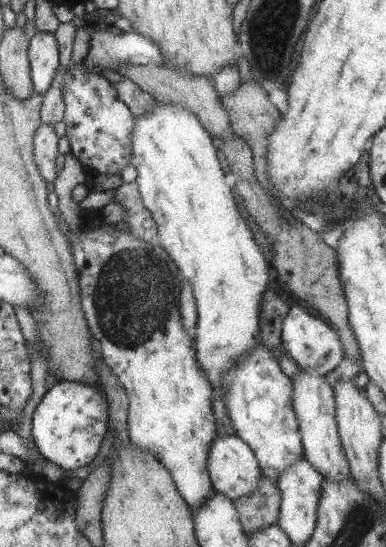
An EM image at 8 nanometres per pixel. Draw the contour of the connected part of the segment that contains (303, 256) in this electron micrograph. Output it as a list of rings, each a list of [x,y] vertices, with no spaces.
[[[234,136],[224,140],[223,152],[225,152],[230,172],[233,172],[233,176],[236,178],[236,186],[251,218],[265,232],[269,232],[277,238],[277,244],[273,248],[273,254],[275,254],[273,262],[275,262],[275,270],[279,272],[281,280],[285,282],[285,286],[291,290],[293,296],[296,296],[301,302],[310,304],[312,308],[318,310],[319,314],[331,322],[331,328],[337,332],[339,342],[345,352],[344,358],[349,356],[351,360],[357,360],[359,368],[363,371],[360,346],[353,329],[349,326],[348,306],[343,292],[343,284],[341,284],[341,276],[339,276],[339,256],[337,256],[336,250],[325,244],[319,233],[309,229],[301,220],[294,218],[273,198],[271,192],[258,186],[258,180],[254,175],[251,148],[243,138]]]

